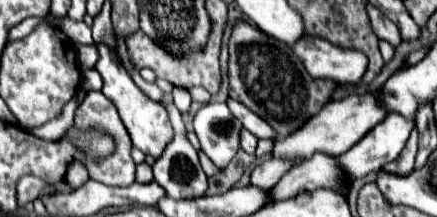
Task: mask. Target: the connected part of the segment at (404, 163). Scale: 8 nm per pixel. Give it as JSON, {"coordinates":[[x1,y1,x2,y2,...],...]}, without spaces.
{"coordinates":[[417,127,411,131,411,137,405,143,405,149,401,151,401,155,395,161,389,161,383,169,389,173,397,173,397,175,405,175,409,171,413,171,415,165,415,155,417,155,417,141,419,141,419,133]]}

